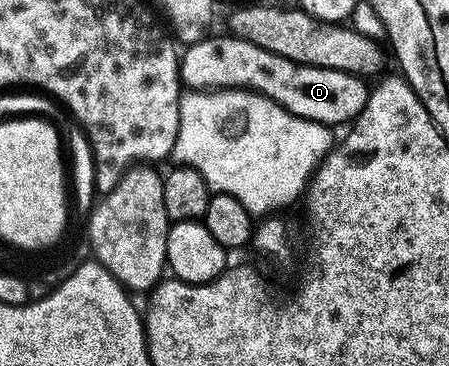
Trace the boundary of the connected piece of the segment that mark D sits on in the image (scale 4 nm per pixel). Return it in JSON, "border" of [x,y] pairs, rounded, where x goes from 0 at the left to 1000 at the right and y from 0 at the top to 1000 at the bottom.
{"border":[[[497,90],[499,96],[481,96],[470,101],[457,101],[441,109],[437,117],[428,117],[408,131],[401,150],[401,221],[412,240],[432,249],[494,249],[501,243],[550,243],[568,249],[572,260],[590,260],[601,276],[610,276],[628,298],[637,298],[650,314],[661,314],[675,325],[688,325],[702,336],[717,336],[724,347],[739,352],[746,350],[746,336],[766,336],[764,342],[782,339],[806,309],[806,298],[815,287],[820,273],[820,251],[824,246],[822,230],[804,208],[782,205],[768,194],[755,194],[753,189],[726,189],[724,183],[673,183],[661,178],[655,167],[646,167],[637,156],[619,156],[619,145],[601,145],[592,134],[575,134],[575,123],[557,123],[557,112],[539,112],[530,98],[514,90]]]}

